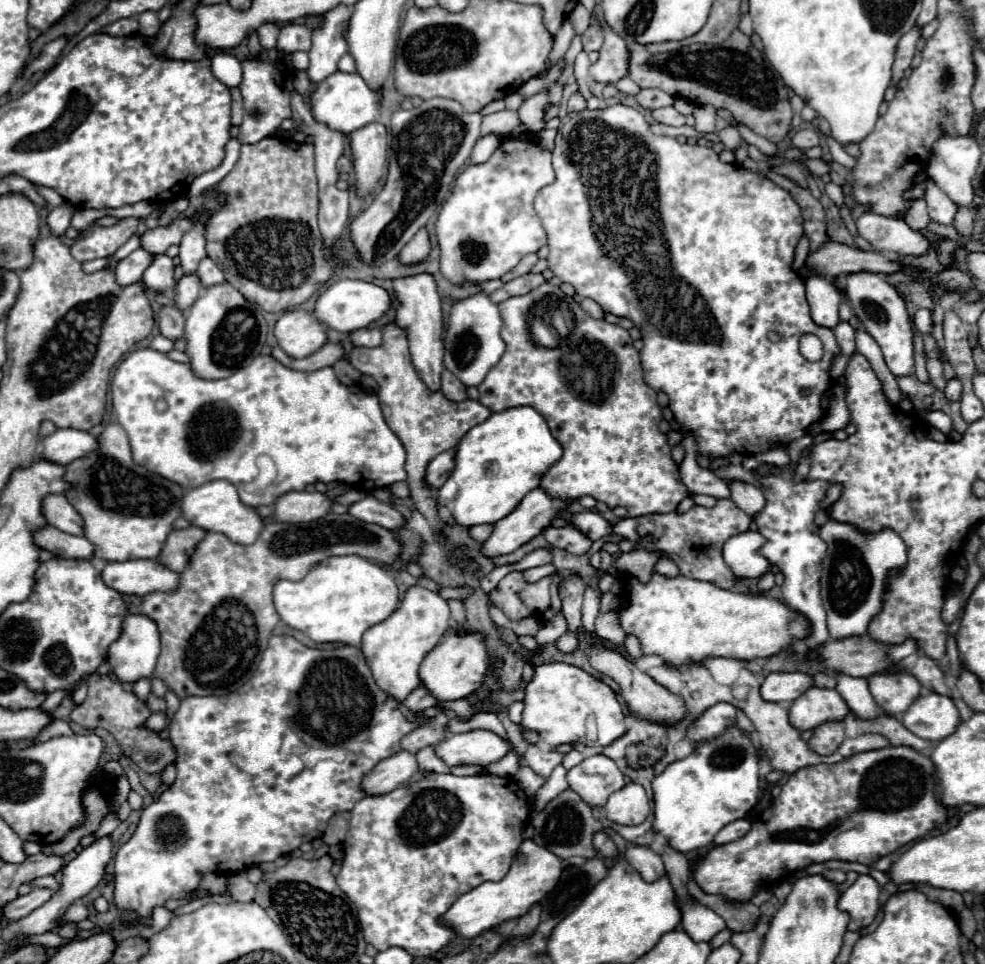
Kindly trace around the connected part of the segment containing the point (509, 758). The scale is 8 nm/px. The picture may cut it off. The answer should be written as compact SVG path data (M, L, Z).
M507 753L503 759L487 765L487 771L493 773L493 775L499 775L499 777L515 777L515 773L517 773L519 767L521 767L519 755Z

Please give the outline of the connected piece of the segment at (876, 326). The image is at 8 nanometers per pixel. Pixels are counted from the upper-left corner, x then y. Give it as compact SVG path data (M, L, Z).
M861 271L855 275L845 275L845 293L855 315L863 323L863 329L879 343L889 371L895 377L909 375L913 369L913 331L905 301L899 297L895 287L877 273Z

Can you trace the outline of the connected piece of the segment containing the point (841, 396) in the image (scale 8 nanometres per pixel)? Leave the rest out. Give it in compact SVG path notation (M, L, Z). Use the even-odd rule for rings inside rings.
M841 385L833 387L831 393L831 403L829 409L825 411L825 419L821 421L821 429L823 431L837 431L837 429L845 429L849 423L849 409L845 403L845 389Z

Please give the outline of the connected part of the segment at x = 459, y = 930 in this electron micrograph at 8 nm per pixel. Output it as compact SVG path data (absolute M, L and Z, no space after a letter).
M525 839L511 863L511 869L507 871L507 875L493 883L481 883L479 887L471 889L469 893L461 895L441 917L439 921L453 929L459 937L465 939L473 939L477 935L481 935L487 929L497 927L499 923L507 921L507 919L515 919L519 915L525 915L535 903L539 903L549 891L553 891L553 887L557 885L561 877L561 859L557 855L553 855L551 851L547 851L545 847L535 845L531 839Z

